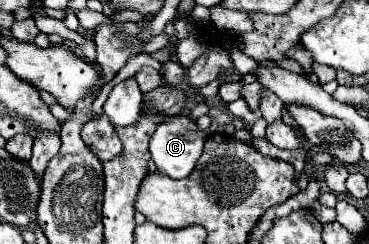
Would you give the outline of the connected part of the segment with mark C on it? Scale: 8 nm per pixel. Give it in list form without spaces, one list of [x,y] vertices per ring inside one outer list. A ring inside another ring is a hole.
[[[175,115],[175,117],[165,117],[165,121],[155,129],[153,137],[151,137],[151,145],[149,145],[149,151],[151,151],[151,159],[157,167],[159,173],[163,175],[169,175],[171,179],[183,179],[187,177],[199,155],[203,153],[203,143],[207,139],[207,133],[201,131],[197,127],[195,121],[191,121],[187,115]]]

